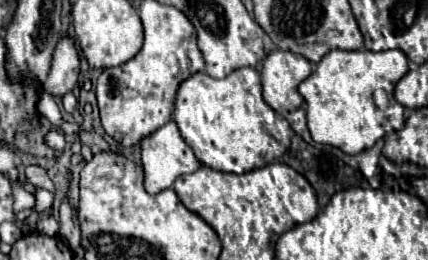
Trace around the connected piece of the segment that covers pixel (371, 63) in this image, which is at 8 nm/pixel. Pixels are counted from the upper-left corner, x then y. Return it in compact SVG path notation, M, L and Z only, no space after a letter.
M334 49L322 57L314 73L304 79L298 87L300 95L306 101L308 129L316 143L326 143L342 149L348 155L356 155L364 149L370 149L378 139L382 139L392 129L404 127L404 107L390 99L390 105L384 111L378 111L372 101L374 89L386 89L390 95L408 71L408 57L398 49L388 51L344 51Z

